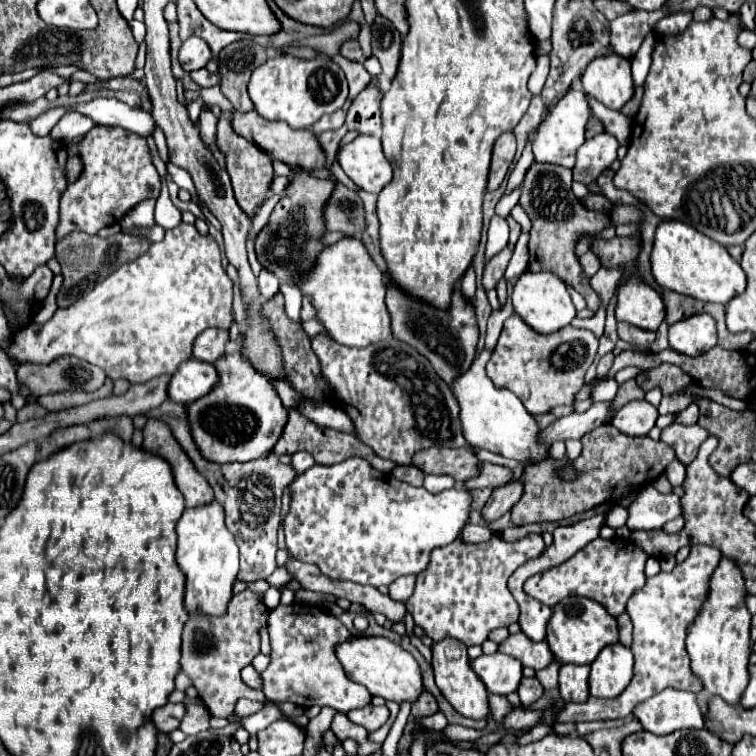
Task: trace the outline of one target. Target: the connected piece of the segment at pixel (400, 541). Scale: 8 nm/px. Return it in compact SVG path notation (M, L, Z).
M355 457L355 459L345 459L343 463L337 463L337 465L313 465L303 475L299 475L291 483L291 509L289 509L289 515L285 517L283 529L285 529L287 547L291 549L291 555L297 561L317 565L321 569L321 573L327 575L329 579L347 579L347 581L353 581L359 585L381 587L381 585L391 585L395 579L399 579L403 575L419 575L421 571L425 571L429 565L431 551L435 547L445 547L445 545L453 543L461 535L461 529L465 527L465 523L469 519L469 511L471 511L471 493L463 485L455 485L439 495L431 495L429 491L423 491L423 487L411 487L411 485L391 477L391 473L381 473L381 471L373 469L365 459Z

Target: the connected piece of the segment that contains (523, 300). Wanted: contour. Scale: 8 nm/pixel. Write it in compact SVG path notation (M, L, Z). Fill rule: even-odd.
M523 273L513 287L513 307L515 313L539 333L555 333L557 329L569 325L575 317L575 305L567 291L567 285L553 273Z

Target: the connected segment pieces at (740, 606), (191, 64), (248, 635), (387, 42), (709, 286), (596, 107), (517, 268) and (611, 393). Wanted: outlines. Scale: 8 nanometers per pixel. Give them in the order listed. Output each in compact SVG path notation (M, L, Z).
M725 555L717 569L709 579L709 591L687 629L687 653L691 657L691 669L703 681L703 687L709 693L723 697L727 703L737 703L739 695L743 695L743 687L747 687L747 665L751 655L751 613L745 605L747 589L743 581L743 573L737 563Z
M195 35L187 41L183 41L183 45L179 49L179 63L189 73L205 67L211 57L213 55L211 55L211 49L207 47L207 43L203 43L203 39L199 39Z
M245 589L239 595L233 595L229 603L229 613L219 619L189 619L183 631L183 655L181 669L193 681L199 697L207 703L211 715L229 717L235 709L235 703L245 697L251 701L265 703L263 691L251 689L241 681L241 669L259 655L261 629L267 625L269 609L263 603L263 597L251 589Z
M377 17L373 25L373 55L379 59L383 75L393 81L401 57L401 35L395 31L393 23Z
M663 221L655 231L651 251L651 271L659 287L689 295L709 303L729 303L735 295L745 291L745 271L737 261L731 259L727 249L703 233L695 231L681 221Z
M587 97L587 101L591 105L591 113L599 121L603 121L605 131L611 133L611 135L615 135L621 145L627 145L629 143L629 135L631 135L631 121L629 121L629 117L623 115L623 113L619 113L619 111L611 111L611 109L603 107L599 101L595 101L591 97Z
M521 233L519 241L517 241L517 245L515 245L511 263L509 263L507 271L505 271L505 279L517 277L517 275L521 275L521 273L527 269L527 261L529 261L529 255L527 255L527 241L529 241L529 233Z
M597 381L593 391L591 391L591 399L593 401L613 401L617 395L619 385L617 383L609 383L609 381Z

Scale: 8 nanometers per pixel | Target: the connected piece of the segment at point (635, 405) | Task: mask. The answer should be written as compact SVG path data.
M631 401L623 405L611 419L611 423L619 427L621 433L633 437L647 435L655 427L655 421L657 421L657 409L647 401Z

